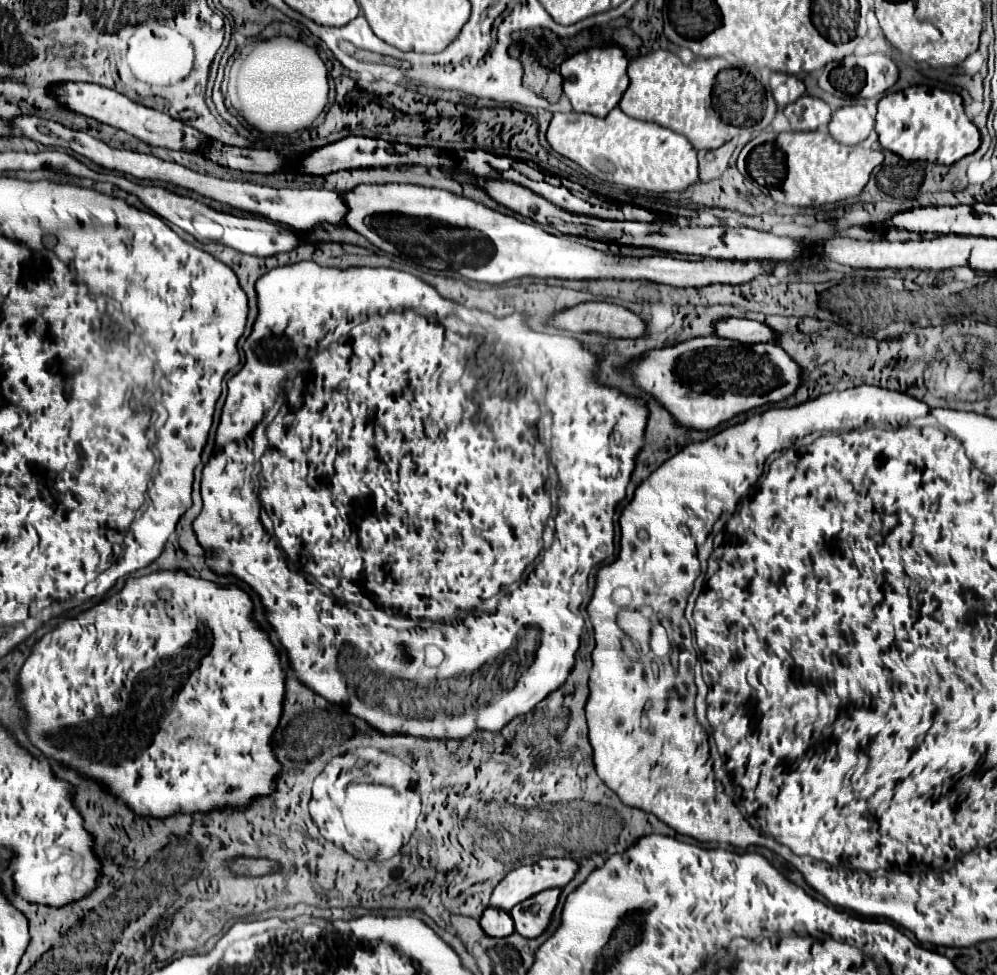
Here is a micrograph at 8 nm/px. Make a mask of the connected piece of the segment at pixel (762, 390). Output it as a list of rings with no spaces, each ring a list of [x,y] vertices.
[[[693,338],[663,350],[649,350],[629,366],[641,390],[653,394],[681,426],[709,430],[737,414],[787,400],[801,386],[797,366],[777,344],[743,344],[727,338]]]

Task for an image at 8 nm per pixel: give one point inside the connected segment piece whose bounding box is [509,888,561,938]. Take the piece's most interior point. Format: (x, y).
(531, 918)

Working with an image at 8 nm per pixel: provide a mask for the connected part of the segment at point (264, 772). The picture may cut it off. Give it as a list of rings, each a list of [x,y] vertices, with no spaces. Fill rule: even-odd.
[[[142,568],[130,576],[127,584],[118,580],[112,594],[99,606],[93,606],[79,616],[61,622],[55,630],[45,634],[31,650],[25,666],[21,668],[21,702],[29,712],[29,740],[47,758],[63,762],[91,778],[97,778],[107,790],[127,802],[135,814],[167,818],[177,812],[207,812],[215,808],[245,808],[255,796],[271,794],[275,778],[279,774],[279,762],[271,750],[271,734],[281,718],[285,676],[281,672],[279,656],[267,634],[251,620],[253,602],[243,590],[229,590],[229,586],[217,586],[213,582],[191,578],[185,572],[159,572],[144,576]]]

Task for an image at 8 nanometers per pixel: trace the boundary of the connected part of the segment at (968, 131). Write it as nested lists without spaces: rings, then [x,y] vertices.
[[[911,86],[903,92],[883,96],[877,106],[875,130],[879,134],[879,144],[885,150],[891,150],[905,160],[927,160],[945,166],[973,154],[981,144],[979,130],[967,118],[961,96],[929,86]]]

